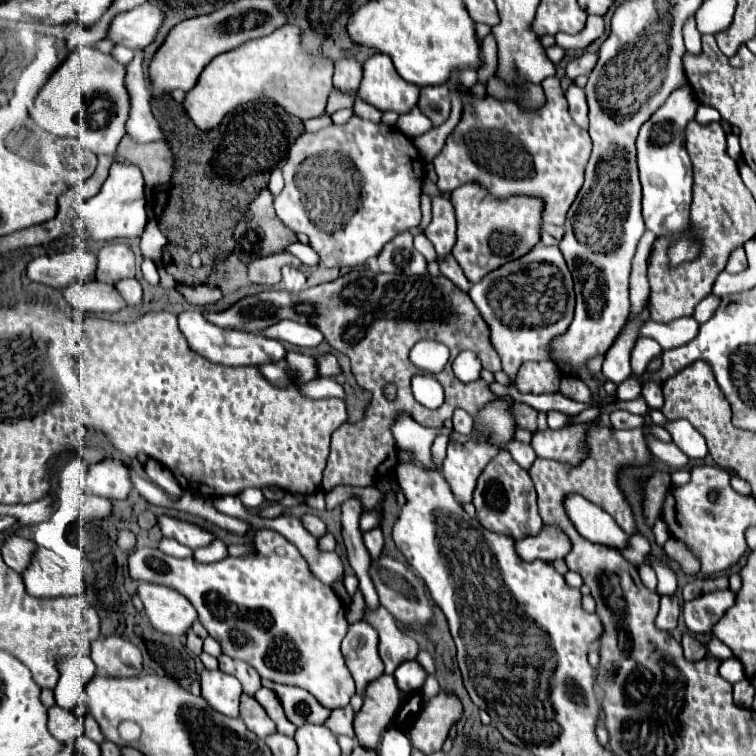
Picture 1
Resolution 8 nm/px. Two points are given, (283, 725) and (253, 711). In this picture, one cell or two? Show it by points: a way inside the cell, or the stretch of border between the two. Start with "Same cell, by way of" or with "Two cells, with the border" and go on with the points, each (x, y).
Two cells, with the border (254, 695), (259, 704), (265, 709), (267, 716), (275, 723), (276, 731)

